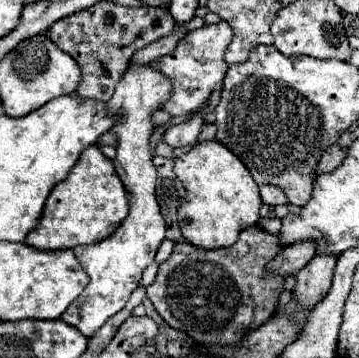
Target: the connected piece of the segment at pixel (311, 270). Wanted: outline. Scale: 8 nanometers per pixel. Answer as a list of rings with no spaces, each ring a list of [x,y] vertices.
[[[320,254],[314,256],[298,274],[298,284],[294,288],[296,298],[304,304],[304,308],[312,308],[316,306],[316,302],[320,302],[330,284],[332,284],[332,272],[336,266],[338,256],[336,254]]]

